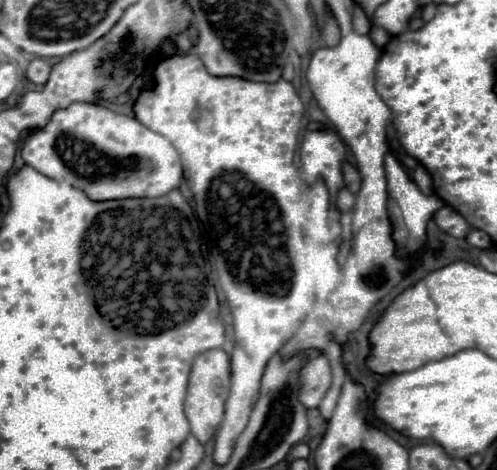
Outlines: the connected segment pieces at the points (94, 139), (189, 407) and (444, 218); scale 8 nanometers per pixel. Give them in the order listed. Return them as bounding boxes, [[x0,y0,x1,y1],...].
[[22,102,182,202],[184,350,230,444],[434,206,468,238]]

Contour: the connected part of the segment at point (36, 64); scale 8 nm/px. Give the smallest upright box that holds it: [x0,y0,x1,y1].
[26,58,50,84]

